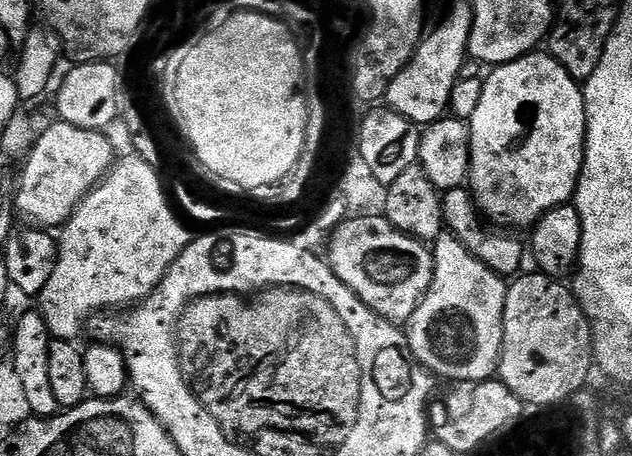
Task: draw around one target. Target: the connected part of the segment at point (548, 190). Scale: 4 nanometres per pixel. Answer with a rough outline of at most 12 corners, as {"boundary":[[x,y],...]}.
{"boundary":[[549,52],[485,74],[468,189],[533,227],[578,190],[583,86]]}

